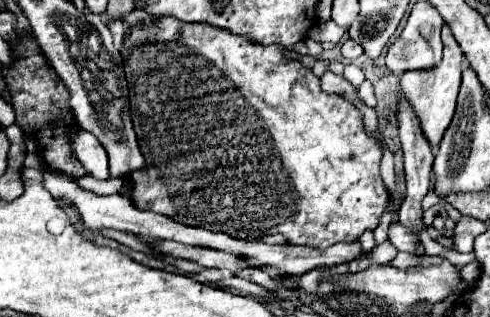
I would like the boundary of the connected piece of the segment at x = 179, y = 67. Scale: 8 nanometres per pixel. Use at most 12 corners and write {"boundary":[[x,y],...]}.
{"boundary":[[227,29],[123,43],[135,207],[353,243],[391,201],[357,109]]}

